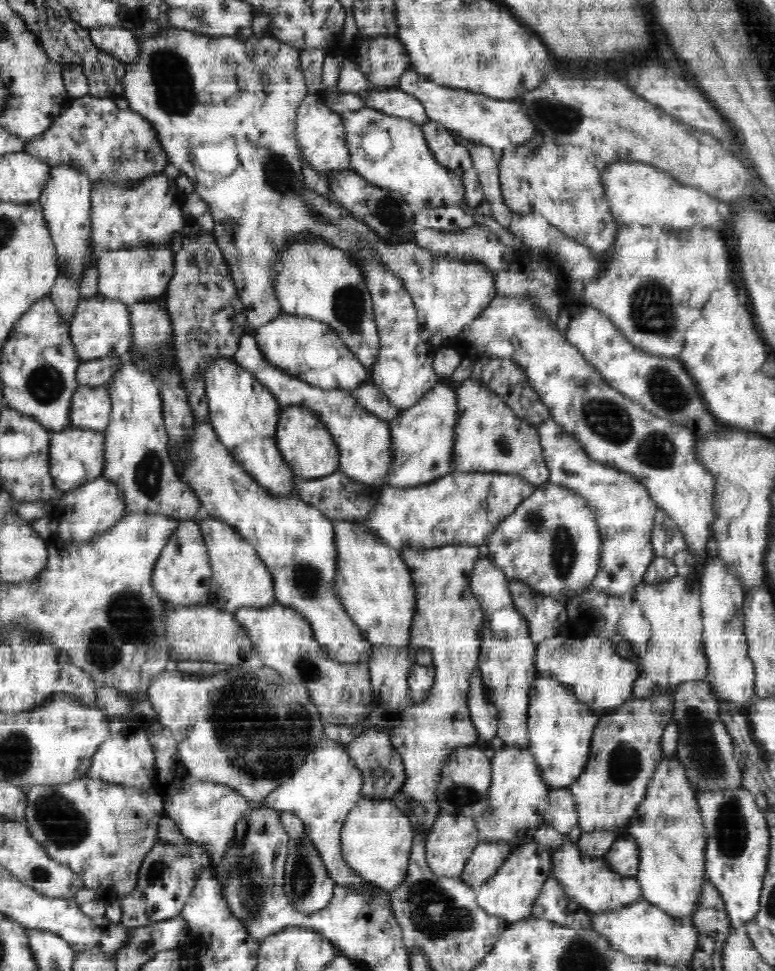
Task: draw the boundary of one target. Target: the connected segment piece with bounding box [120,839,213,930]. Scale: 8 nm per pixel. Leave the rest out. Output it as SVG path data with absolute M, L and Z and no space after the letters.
M189 839L182 842L182 845L158 840L142 862L136 888L120 899L123 909L122 924L134 930L180 916L201 868L208 865L213 865L211 856L203 850L201 844Z

